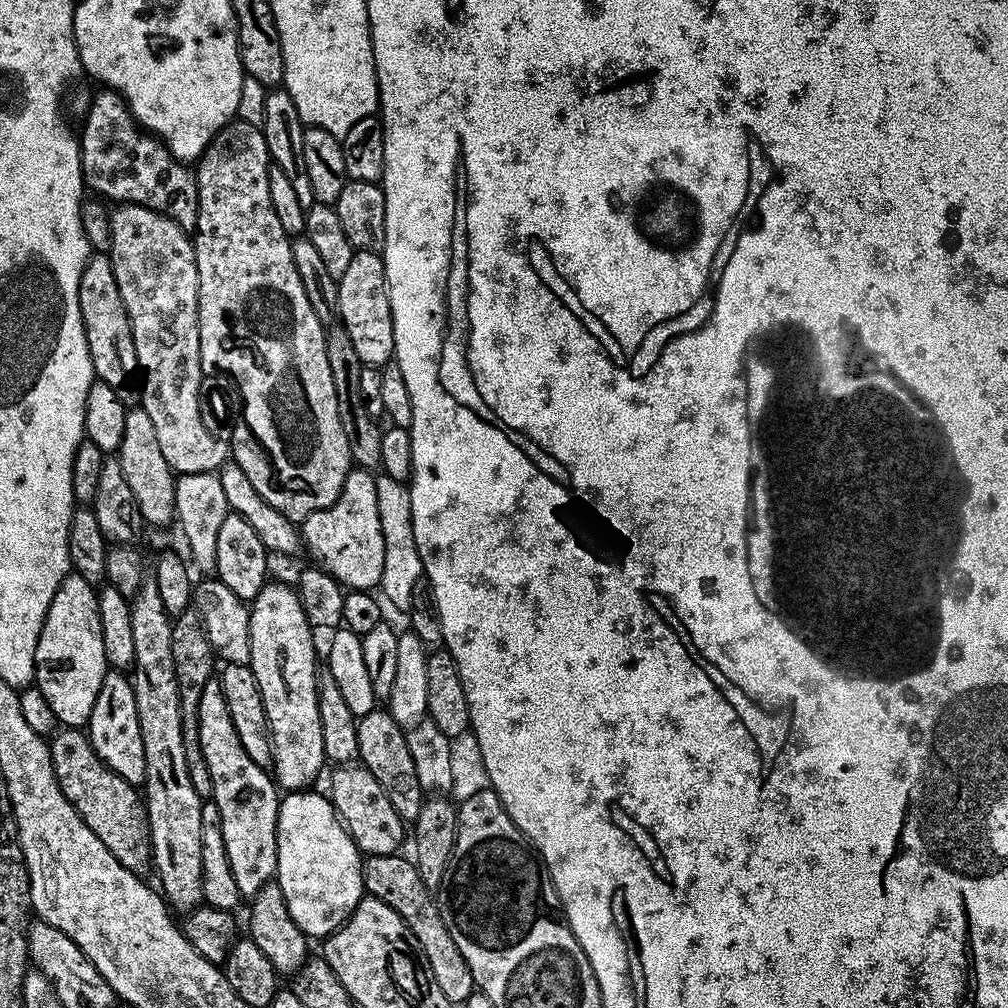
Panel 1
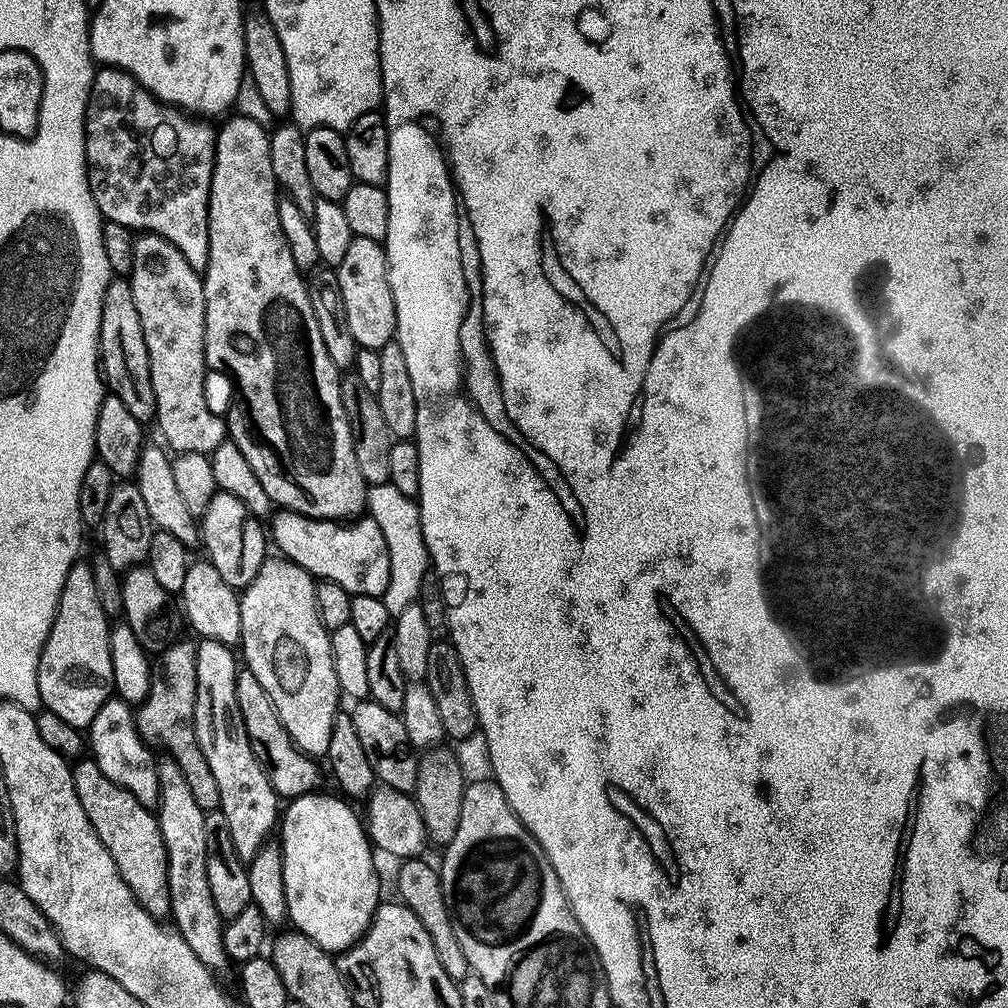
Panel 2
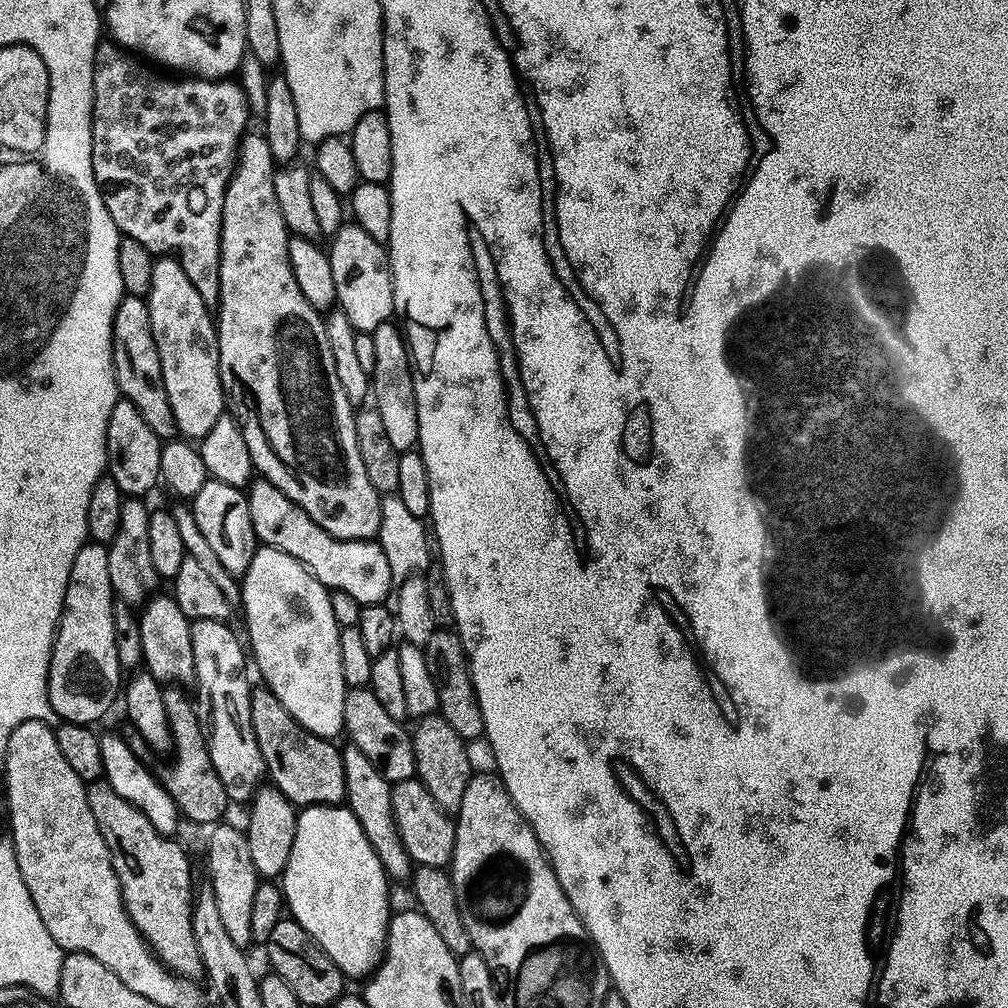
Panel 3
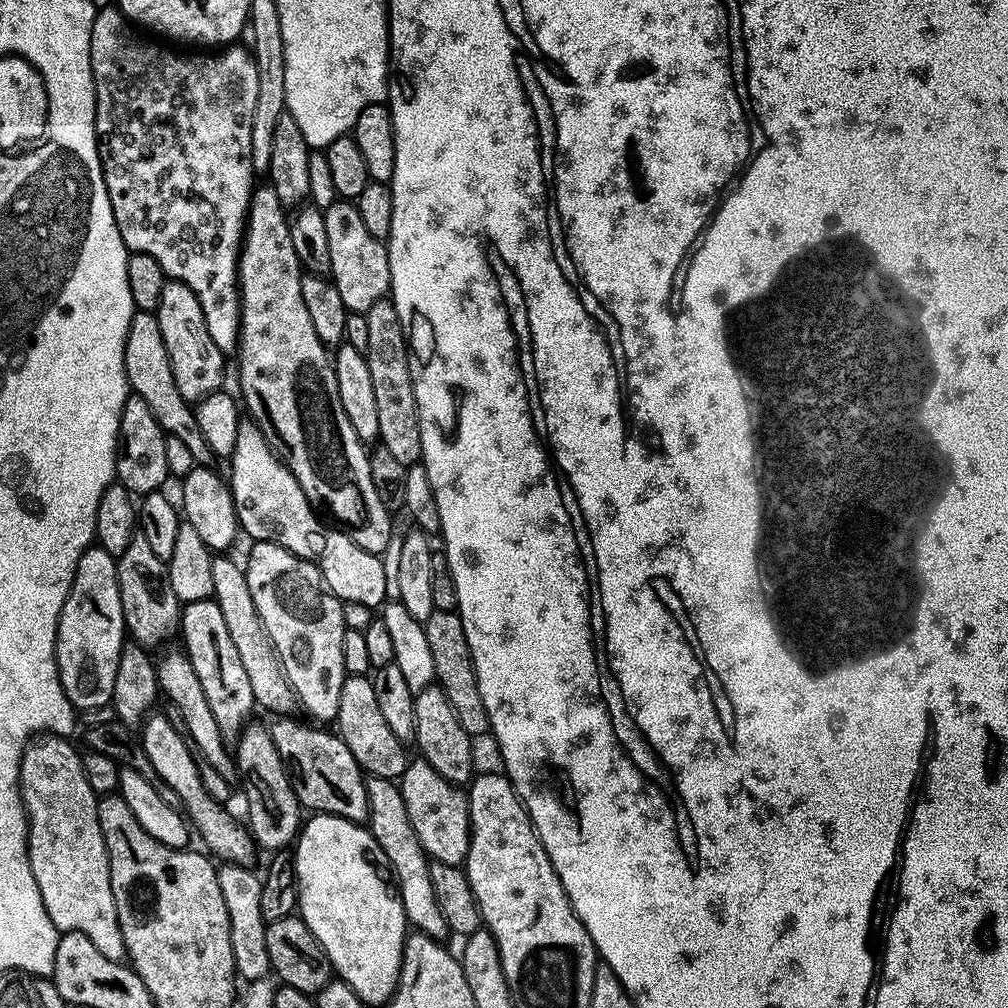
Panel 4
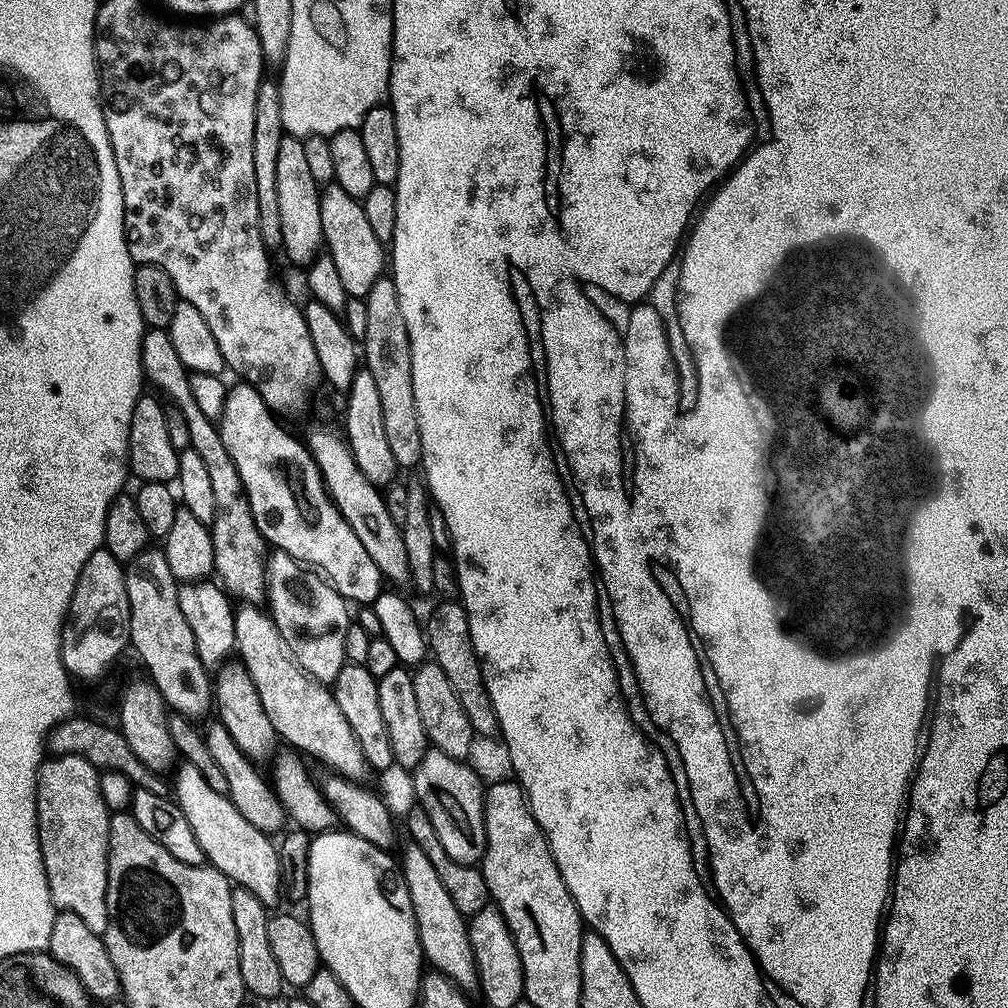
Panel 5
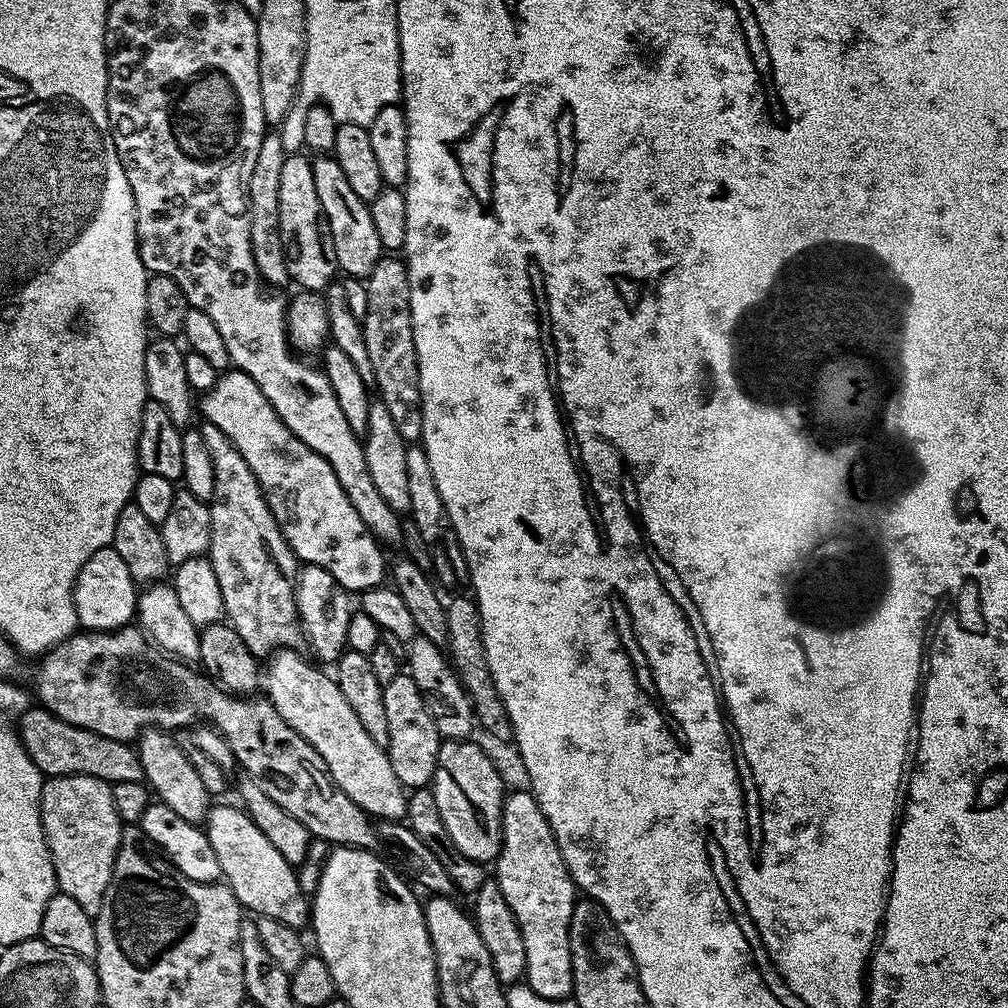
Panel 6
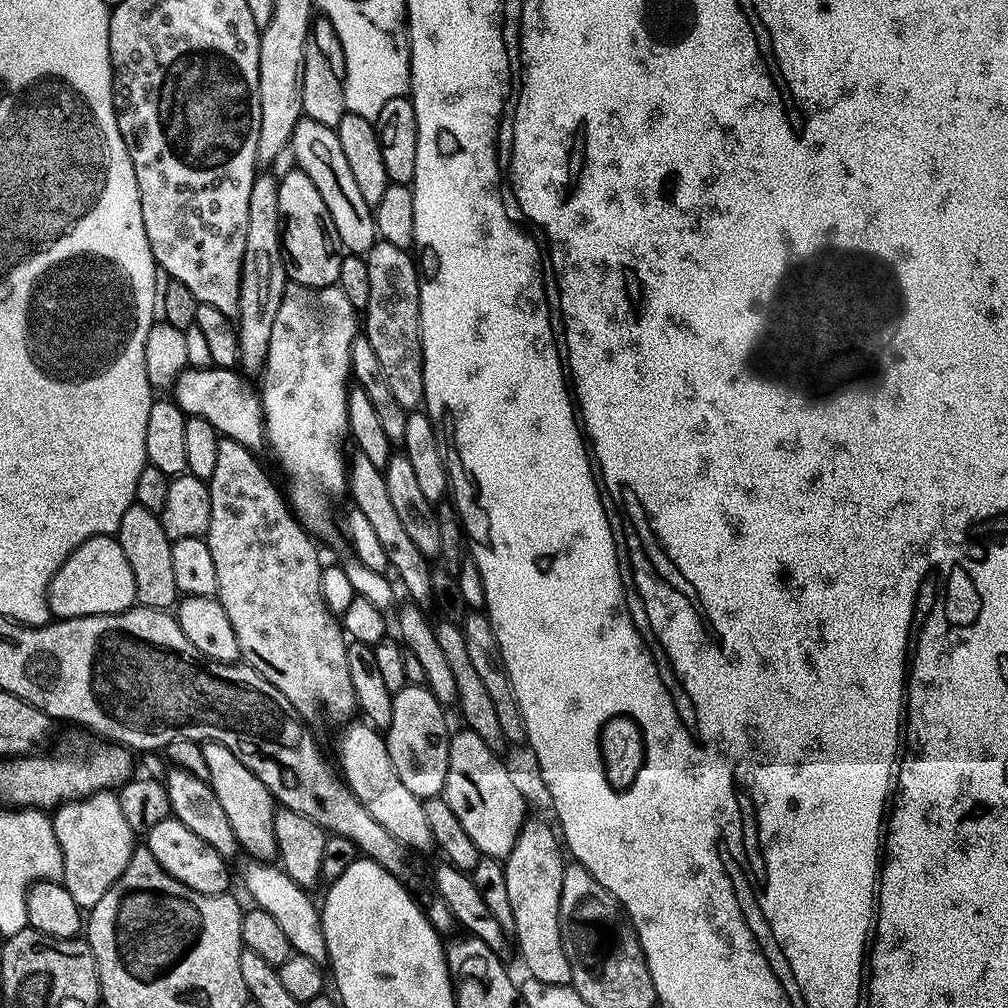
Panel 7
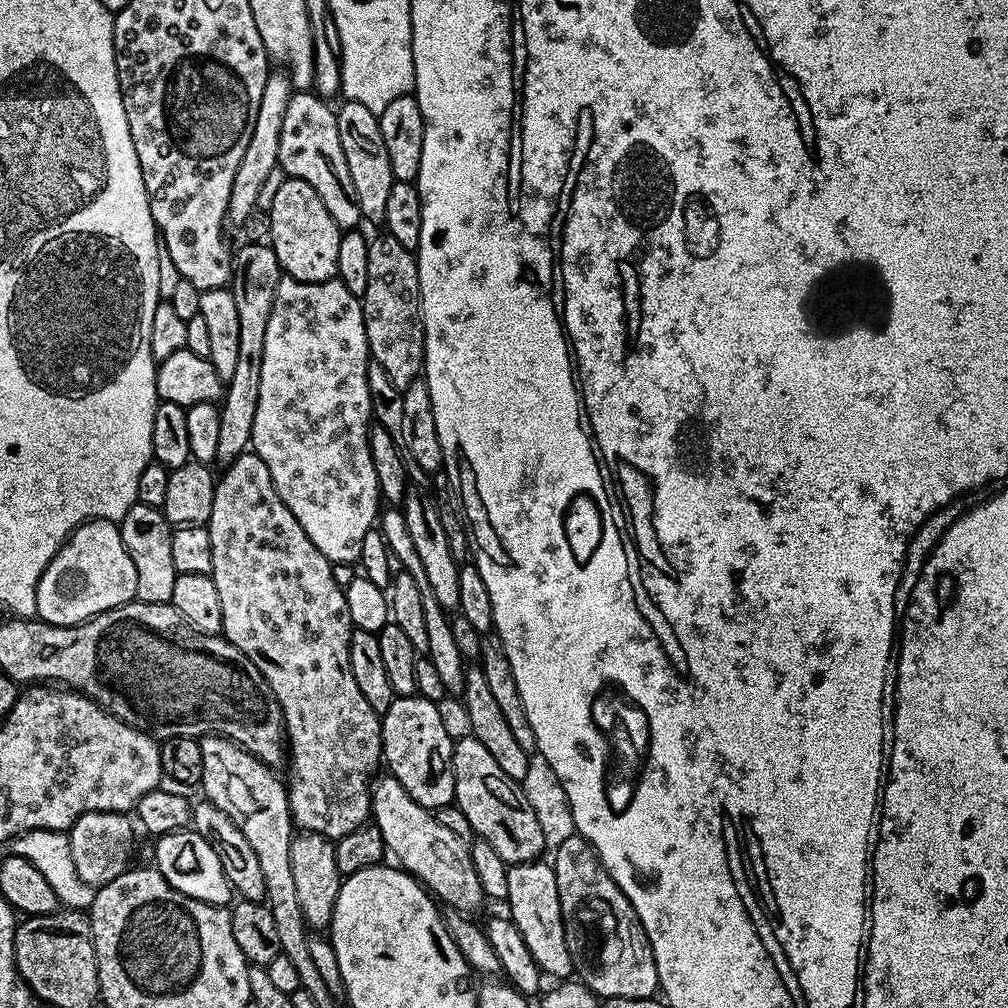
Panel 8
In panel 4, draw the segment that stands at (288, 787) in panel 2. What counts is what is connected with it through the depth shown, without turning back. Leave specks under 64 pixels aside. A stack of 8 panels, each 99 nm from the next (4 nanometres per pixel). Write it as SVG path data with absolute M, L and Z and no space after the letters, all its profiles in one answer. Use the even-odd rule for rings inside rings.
M276 718L273 721L270 731L274 746L278 746L278 754L292 780L292 789L300 800L301 809L312 814L367 821L366 773L358 766L354 754L350 754L350 746L342 742L340 735L335 731L323 732L320 726L307 728L304 724L295 724L292 718Z

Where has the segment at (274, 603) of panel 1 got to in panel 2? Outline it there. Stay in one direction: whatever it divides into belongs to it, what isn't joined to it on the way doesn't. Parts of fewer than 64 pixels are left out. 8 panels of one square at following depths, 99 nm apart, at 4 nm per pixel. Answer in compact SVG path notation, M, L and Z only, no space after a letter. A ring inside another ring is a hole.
M265 559L258 574L254 574L254 582L250 582L250 586L243 589L240 596L242 630L238 648L242 653L243 663L254 674L254 678L262 682L262 690L266 690L293 744L307 756L324 758L330 750L330 730L334 730L336 714L342 708L338 674L334 674L332 637L319 614L319 604L316 601L318 584L314 577L293 560L272 559Z

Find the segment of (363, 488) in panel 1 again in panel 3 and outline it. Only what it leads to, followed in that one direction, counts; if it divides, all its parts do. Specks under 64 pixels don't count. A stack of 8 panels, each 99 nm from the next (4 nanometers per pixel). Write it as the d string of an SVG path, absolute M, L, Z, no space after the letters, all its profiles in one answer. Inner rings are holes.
M257 479L247 489L250 506L250 522L254 522L254 534L261 545L277 548L290 558L302 562L332 592L345 591L363 606L382 604L393 591L394 583L390 565L375 539L339 540L318 526L282 490L278 490L269 480Z

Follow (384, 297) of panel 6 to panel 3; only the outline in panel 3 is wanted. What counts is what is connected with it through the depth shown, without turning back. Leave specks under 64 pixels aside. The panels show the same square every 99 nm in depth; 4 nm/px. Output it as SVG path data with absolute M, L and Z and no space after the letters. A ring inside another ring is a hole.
M395 323L378 326L372 332L374 338L374 370L370 374L370 400L382 417L382 423L394 450L410 452L417 447L418 402L414 394L412 357L408 355L406 336Z

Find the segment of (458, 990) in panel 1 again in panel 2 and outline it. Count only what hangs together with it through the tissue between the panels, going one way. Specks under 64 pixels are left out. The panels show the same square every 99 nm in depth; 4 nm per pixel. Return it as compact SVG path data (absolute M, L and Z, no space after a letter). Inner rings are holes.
M408 858L396 872L396 892L399 903L404 904L414 914L418 914L418 922L426 926L426 934L430 934L430 942L434 942L434 950L438 950L438 962L442 962L442 970L450 974L454 981L465 980L470 974L466 953L458 942L458 934L454 934L454 922L448 912L446 898L442 894L442 882L440 873L435 867L432 868L424 861L424 858Z

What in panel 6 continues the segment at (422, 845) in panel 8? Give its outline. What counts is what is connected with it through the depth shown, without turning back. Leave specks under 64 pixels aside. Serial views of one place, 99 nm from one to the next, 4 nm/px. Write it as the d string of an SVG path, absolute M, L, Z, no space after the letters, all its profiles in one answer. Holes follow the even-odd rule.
M282 648L272 653L267 661L268 668L266 664L266 671L262 676L263 691L268 691L265 692L266 698L276 707L278 714L282 714L286 723L294 730L298 730L298 734L302 734L302 738L306 738L310 742L310 746L314 746L314 750L320 755L321 765L331 776L332 781L363 812L368 813L369 817L375 818L377 821L403 821L408 815L406 789L394 774L394 766L390 766L387 751L380 748L378 742L374 742L374 738L370 738L370 734L366 734L366 726L362 726L362 722L358 722L358 714L354 714L350 702L346 702L335 679L329 673L327 676L322 669L315 668L315 666L320 667L315 663L307 664L298 653L299 651L291 648Z

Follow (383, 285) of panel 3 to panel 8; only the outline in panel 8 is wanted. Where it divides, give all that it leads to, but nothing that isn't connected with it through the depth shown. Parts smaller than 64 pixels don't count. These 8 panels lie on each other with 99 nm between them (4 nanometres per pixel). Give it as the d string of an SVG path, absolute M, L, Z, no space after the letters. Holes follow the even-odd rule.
M312 90L293 91L282 118L282 134L278 146L277 165L288 178L301 180L310 186L326 202L330 218L341 230L352 230L361 223L358 210L358 194L354 194L354 182L346 167L346 154L342 154L342 142L338 142L338 122L333 105Z

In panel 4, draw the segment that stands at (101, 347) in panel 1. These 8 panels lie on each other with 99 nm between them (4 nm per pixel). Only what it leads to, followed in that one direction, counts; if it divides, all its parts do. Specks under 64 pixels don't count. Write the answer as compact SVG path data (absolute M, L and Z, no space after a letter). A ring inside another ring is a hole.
M133 311L132 321L126 334L126 350L124 351L124 369L129 389L146 406L150 406L150 414L158 422L165 434L182 438L190 454L194 454L197 465L208 466L213 463L212 447L206 442L202 430L198 430L196 414L189 401L178 394L178 386L174 383L174 370L170 370L170 358L166 354L166 342L162 342L162 330L158 330L155 312Z

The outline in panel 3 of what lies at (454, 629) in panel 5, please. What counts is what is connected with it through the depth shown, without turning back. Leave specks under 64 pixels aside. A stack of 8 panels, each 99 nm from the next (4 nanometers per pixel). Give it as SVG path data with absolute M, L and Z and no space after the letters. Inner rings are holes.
M444 626L437 627L436 632L430 634L430 642L426 642L422 647L426 662L430 666L430 674L434 678L434 686L438 690L438 715L446 718L446 722L450 722L454 729L454 734L458 734L466 742L483 737L484 719L460 633Z

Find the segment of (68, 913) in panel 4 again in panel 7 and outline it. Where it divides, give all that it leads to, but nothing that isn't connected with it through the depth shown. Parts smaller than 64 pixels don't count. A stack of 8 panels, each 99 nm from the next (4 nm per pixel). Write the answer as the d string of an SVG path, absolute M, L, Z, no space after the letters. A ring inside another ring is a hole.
M115 791L95 792L93 796L83 796L81 800L70 800L60 805L51 813L54 826L54 838L58 838L58 846L62 850L63 886L74 898L74 902L82 910L91 910L98 902L102 902L102 894L118 882L118 878L126 870L132 853L138 847L137 837L130 830L126 818L122 815L122 806L118 806L118 795Z

